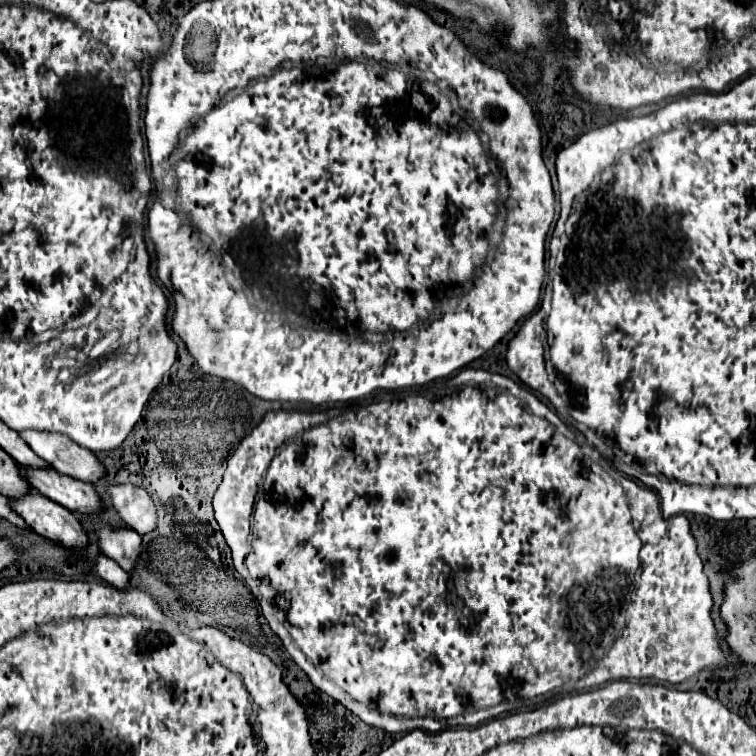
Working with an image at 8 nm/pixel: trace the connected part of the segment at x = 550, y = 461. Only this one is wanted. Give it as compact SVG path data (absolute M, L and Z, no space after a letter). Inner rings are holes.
M463 368L456 377L452 379L442 379L434 381L424 387L410 387L410 389L398 389L398 391L384 391L378 395L372 395L368 399L348 403L348 405L338 405L332 409L324 411L296 411L296 409L280 409L280 411L268 411L264 418L248 437L242 439L234 455L228 459L228 467L224 473L222 483L216 489L214 495L214 513L216 521L224 533L224 539L228 547L232 549L232 561L236 571L244 577L246 586L252 591L262 608L264 618L269 627L282 639L282 644L286 651L292 655L296 665L306 671L314 687L326 693L342 705L346 705L354 715L358 715L364 723L380 727L388 733L400 733L400 731L412 731L412 729L424 729L430 733L442 731L442 727L474 727L480 725L482 721L488 721L500 713L496 713L496 707L500 703L516 703L518 699L534 699L538 695L544 695L548 691L566 687L566 689L588 689L588 687L600 687L610 681L644 681L644 679L658 679L658 681L670 681L670 683L680 683L692 675L698 675L700 671L716 671L716 669L726 669L732 663L732 653L724 651L718 645L718 633L714 627L714 621L710 617L712 609L712 595L708 589L708 579L702 571L702 561L696 553L696 539L690 533L690 523L684 515L672 515L670 519L662 517L658 497L652 489L648 487L638 487L630 479L616 479L614 471L608 467L606 461L602 461L598 455L594 457L594 471L592 467L592 453L584 453L582 447L568 439L566 435L558 433L552 423L562 423L554 411L550 411L546 405L542 405L532 393L528 393L524 387L518 387L514 381L508 377L502 377L498 373L493 373L485 369Z

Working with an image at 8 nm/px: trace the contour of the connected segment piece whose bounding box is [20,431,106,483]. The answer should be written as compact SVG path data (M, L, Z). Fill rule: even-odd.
M22 431L20 437L48 463L54 465L62 475L72 475L78 481L96 483L106 477L106 467L102 461L88 449L72 443L66 435L56 433L38 433L38 431Z

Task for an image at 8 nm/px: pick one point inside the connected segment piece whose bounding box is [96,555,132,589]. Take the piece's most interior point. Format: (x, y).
(107, 569)

